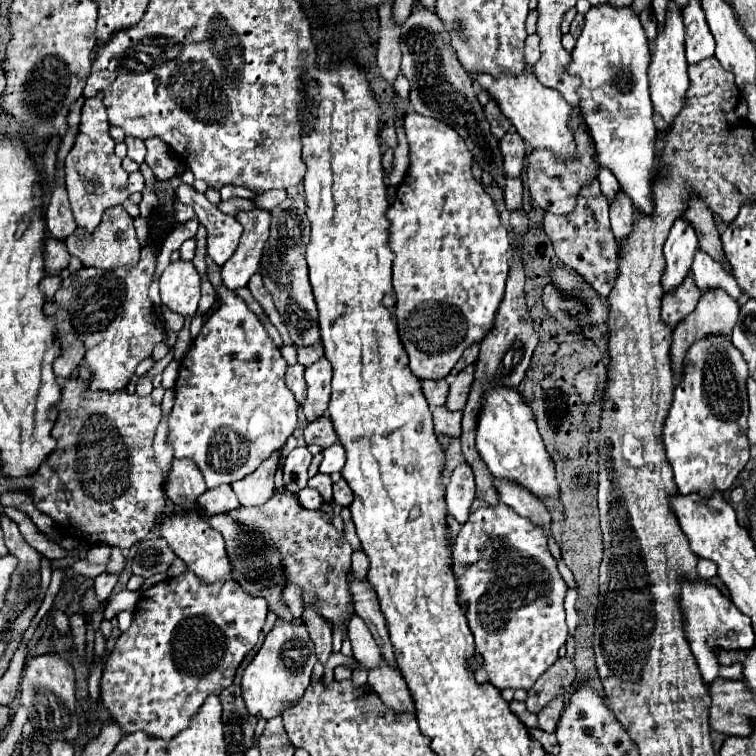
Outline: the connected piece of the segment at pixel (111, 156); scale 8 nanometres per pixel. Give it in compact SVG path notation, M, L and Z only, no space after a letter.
M102 95L90 97L84 101L82 107L82 121L80 121L80 133L76 137L74 147L70 149L66 157L66 191L70 199L70 207L74 213L74 221L78 227L86 231L94 231L96 225L102 219L102 213L114 205L122 205L128 199L128 173L122 169L120 157L114 153L114 141L108 135L108 119L106 119L106 107L102 105Z

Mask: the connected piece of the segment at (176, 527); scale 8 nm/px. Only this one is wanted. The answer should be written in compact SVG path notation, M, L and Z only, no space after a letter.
M170 515L166 519L162 519L162 537L168 541L168 545L172 547L172 551L188 565L190 571L194 571L198 575L198 579L206 581L206 583L216 583L220 579L230 579L232 577L232 563L228 559L226 553L226 545L222 535L212 529L204 517L196 517L196 515Z

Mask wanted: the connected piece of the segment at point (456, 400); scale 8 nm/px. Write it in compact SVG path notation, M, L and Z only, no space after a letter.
M474 363L464 367L454 383L450 385L450 393L448 393L448 401L446 401L446 407L450 411L458 411L458 409L464 409L466 405L466 399L468 399L468 393L470 393L470 387L472 387L472 381L474 381Z

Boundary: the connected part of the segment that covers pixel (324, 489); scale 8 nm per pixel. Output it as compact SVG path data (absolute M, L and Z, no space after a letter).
M316 473L314 477L310 477L310 479L308 479L308 487L318 489L326 503L330 503L330 501L332 501L332 481L330 481L330 477L328 477L328 475L324 475L324 473Z

